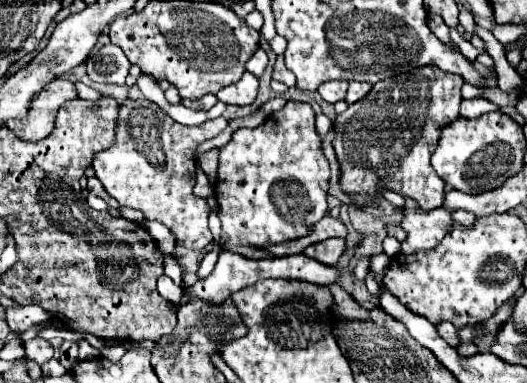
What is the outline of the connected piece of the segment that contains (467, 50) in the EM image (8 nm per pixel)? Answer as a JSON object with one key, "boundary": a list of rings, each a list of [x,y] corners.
{"boundary":[[[452,30],[452,32],[450,32],[450,36],[452,36],[452,40],[460,46],[460,52],[462,52],[470,62],[474,62],[478,54],[486,51],[484,48],[474,48],[474,46],[472,46],[470,42],[466,42],[466,40],[460,36],[460,32],[456,32],[456,30]]]}

